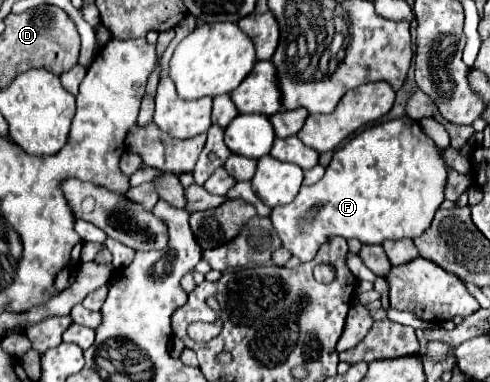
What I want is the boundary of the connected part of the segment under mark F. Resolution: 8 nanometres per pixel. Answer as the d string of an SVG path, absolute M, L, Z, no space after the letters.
M403 116L403 118L397 118L397 120L387 120L387 122L381 122L381 124L375 124L375 126L369 126L365 128L363 132L359 132L357 136L353 136L349 142L345 142L331 158L329 166L325 168L325 176L313 184L313 186L301 186L297 198L287 204L287 206L277 206L273 208L271 212L271 222L273 222L273 228L277 232L277 236L281 238L281 246L285 250L289 250L293 256L297 256L301 262L309 262L315 258L317 250L327 244L329 240L333 240L335 236L341 236L341 238L357 238L361 244L383 244L383 240L401 240L401 238L417 238L421 236L429 226L431 226L431 220L433 220L433 214L435 210L439 208L439 204L443 202L443 184L445 184L445 178L447 178L447 162L441 154L441 150L433 144L431 138L427 138L419 126L419 122Z

